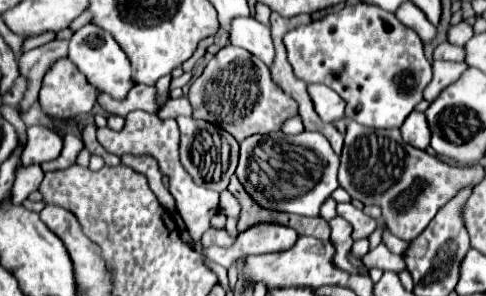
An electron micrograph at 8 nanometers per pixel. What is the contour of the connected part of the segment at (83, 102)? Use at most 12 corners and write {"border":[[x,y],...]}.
{"border":[[69,58],[45,72],[39,104],[49,118],[89,114],[97,88]]}

